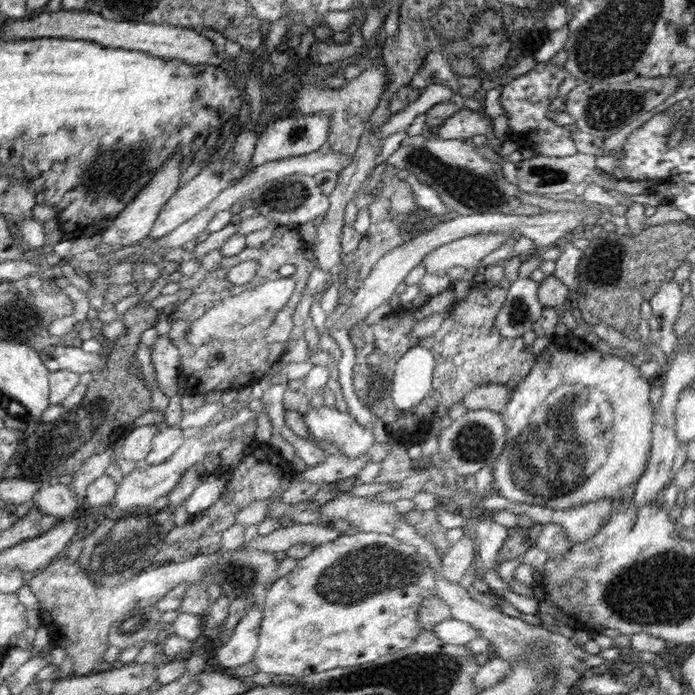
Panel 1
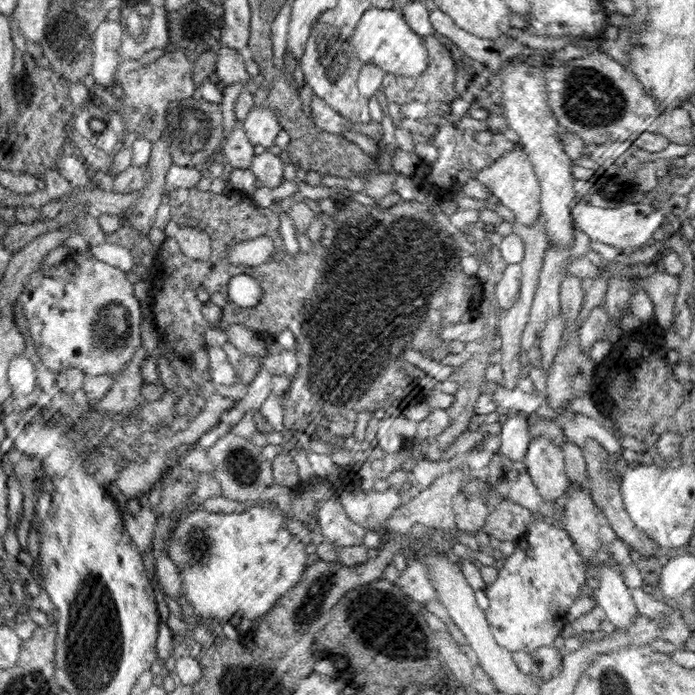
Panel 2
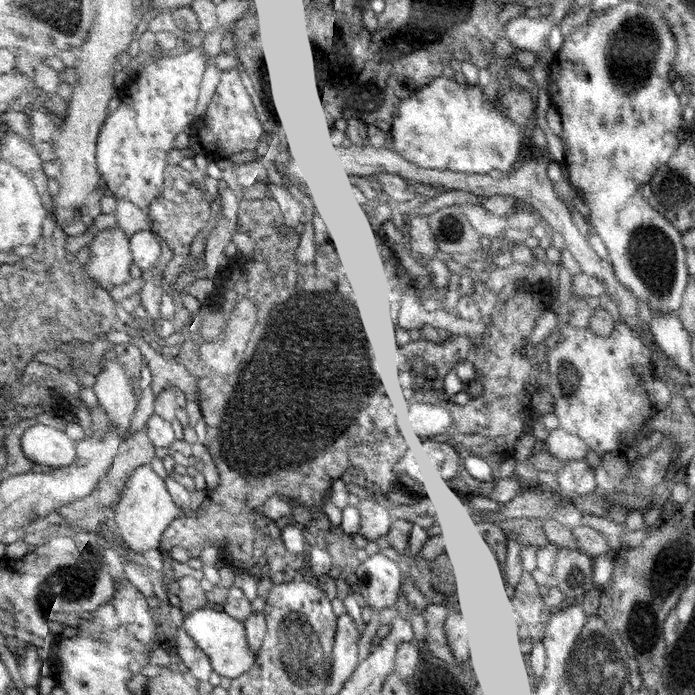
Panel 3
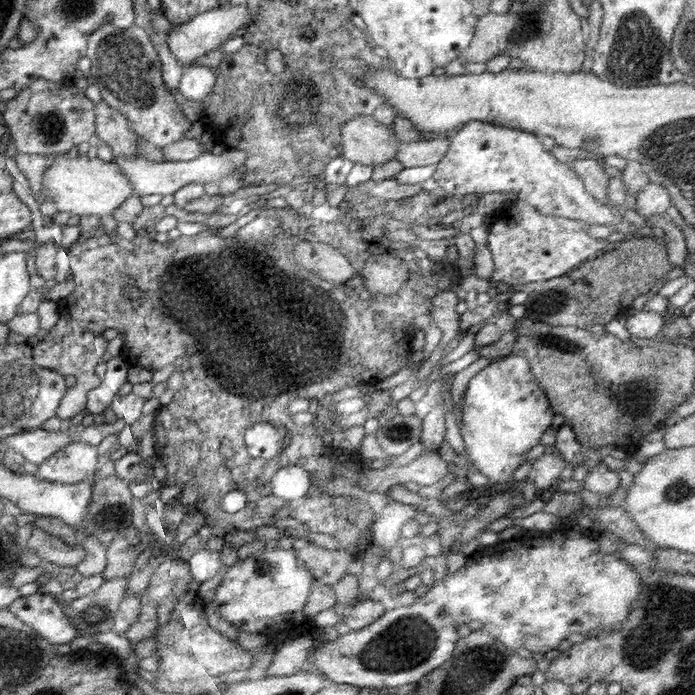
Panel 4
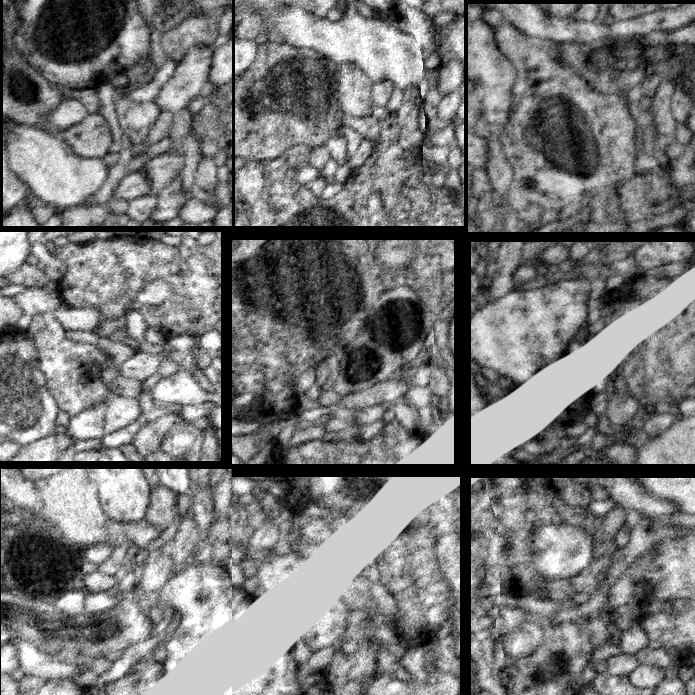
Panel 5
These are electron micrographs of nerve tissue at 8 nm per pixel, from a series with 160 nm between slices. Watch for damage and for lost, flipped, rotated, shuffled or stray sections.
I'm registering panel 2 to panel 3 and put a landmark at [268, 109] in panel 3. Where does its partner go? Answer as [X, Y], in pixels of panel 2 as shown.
[404, 600]

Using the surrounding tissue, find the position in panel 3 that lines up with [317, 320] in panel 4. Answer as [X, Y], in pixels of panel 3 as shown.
[294, 318]

